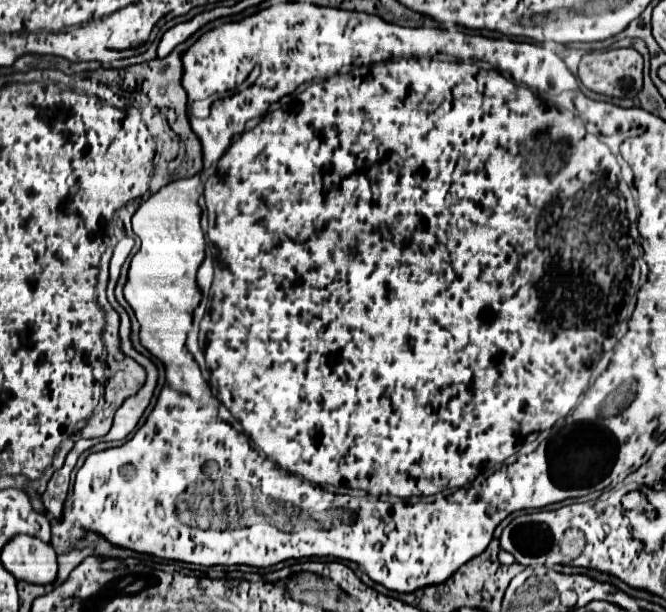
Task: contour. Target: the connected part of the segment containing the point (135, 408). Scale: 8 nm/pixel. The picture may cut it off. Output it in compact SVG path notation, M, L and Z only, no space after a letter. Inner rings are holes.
M157 373L155 375L147 375L147 383L139 389L139 393L133 395L133 397L127 397L123 401L123 405L117 409L113 427L111 427L109 435L103 437L103 441L121 441L137 427L143 411L147 409L151 397L153 397L155 385L157 385Z

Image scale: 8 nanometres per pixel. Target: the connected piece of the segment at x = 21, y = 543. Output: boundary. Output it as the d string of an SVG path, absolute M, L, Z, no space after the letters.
M15 535L1 551L3 567L19 581L47 585L57 577L57 555L49 543L31 535Z

